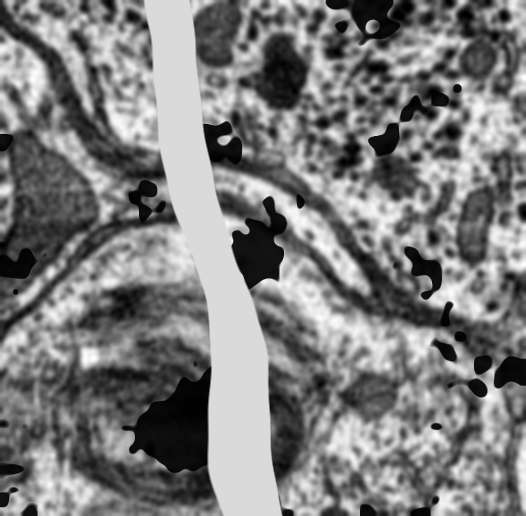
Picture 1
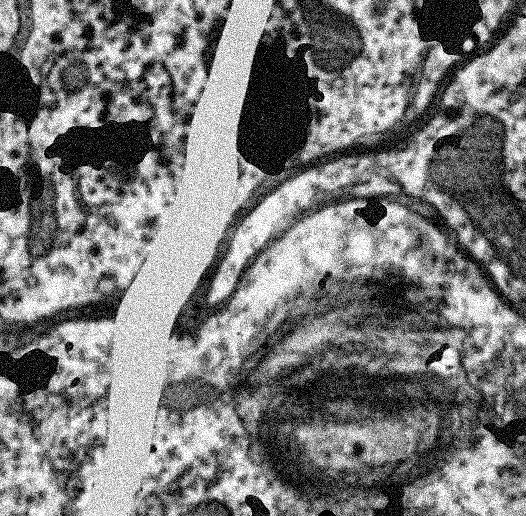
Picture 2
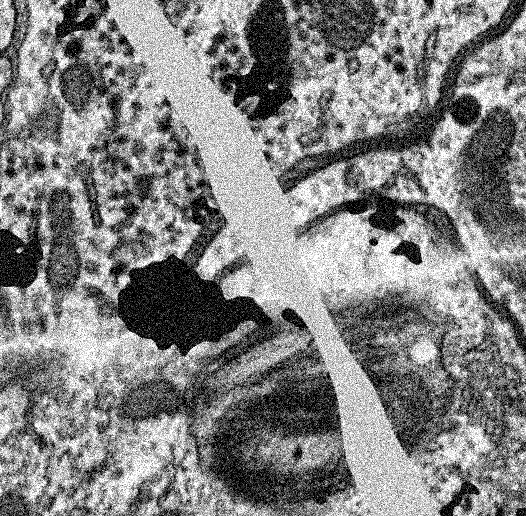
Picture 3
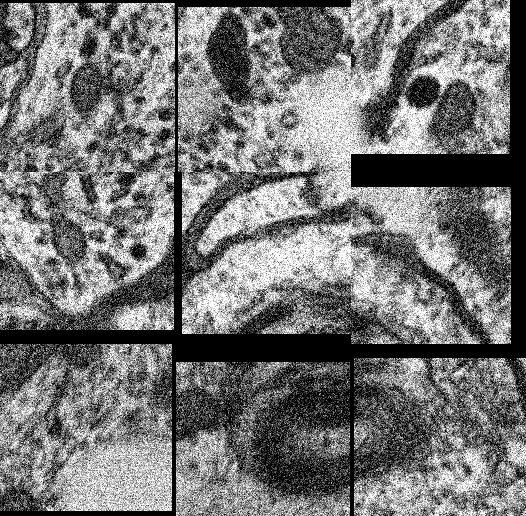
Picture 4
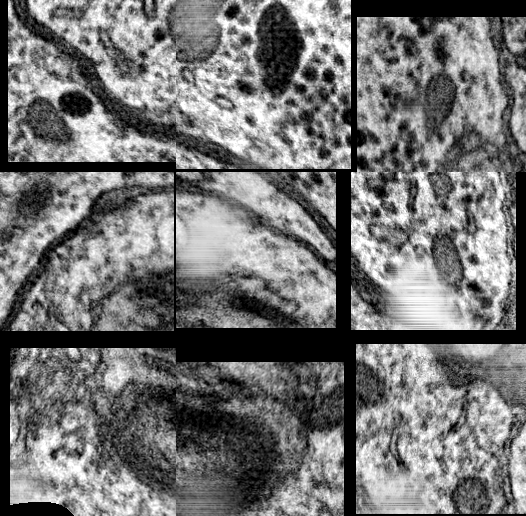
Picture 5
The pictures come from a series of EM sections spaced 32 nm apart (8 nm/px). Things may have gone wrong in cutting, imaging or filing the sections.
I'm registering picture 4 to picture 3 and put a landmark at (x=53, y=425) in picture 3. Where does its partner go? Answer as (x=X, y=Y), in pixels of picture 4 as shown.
(x=77, y=409)

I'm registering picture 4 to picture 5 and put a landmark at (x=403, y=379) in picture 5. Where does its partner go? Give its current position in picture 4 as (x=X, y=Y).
(x=142, y=369)

